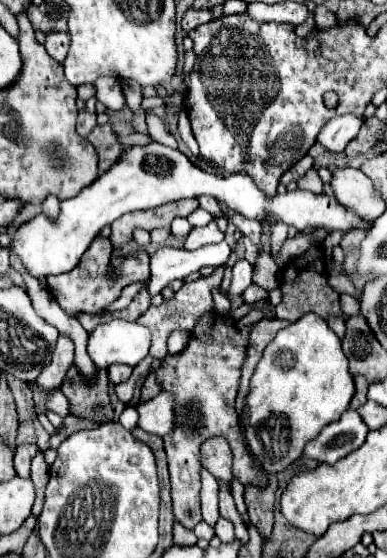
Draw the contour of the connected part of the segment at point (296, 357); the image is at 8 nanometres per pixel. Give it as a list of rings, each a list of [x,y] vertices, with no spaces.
[[[313,313],[303,315],[289,327],[281,329],[277,337],[265,347],[263,357],[251,377],[251,391],[245,401],[245,413],[249,411],[247,443],[267,471],[279,473],[301,457],[307,441],[317,437],[327,423],[337,421],[339,415],[349,409],[353,395],[355,385],[347,367],[345,353],[341,351],[341,339],[329,329],[323,317]]]

